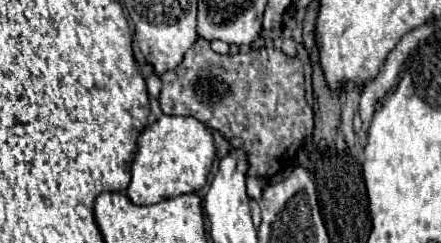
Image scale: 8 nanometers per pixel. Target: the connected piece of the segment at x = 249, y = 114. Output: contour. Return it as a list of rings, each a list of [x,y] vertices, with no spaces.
[[[198,38],[198,42],[184,54],[184,62],[176,66],[176,70],[162,74],[162,90],[158,102],[164,114],[192,116],[202,124],[222,132],[232,140],[232,146],[244,148],[248,152],[250,176],[274,176],[276,172],[292,164],[298,146],[314,130],[314,110],[308,106],[304,90],[304,66],[298,56],[286,56],[282,50],[274,48],[222,56],[212,52],[208,40]]]

